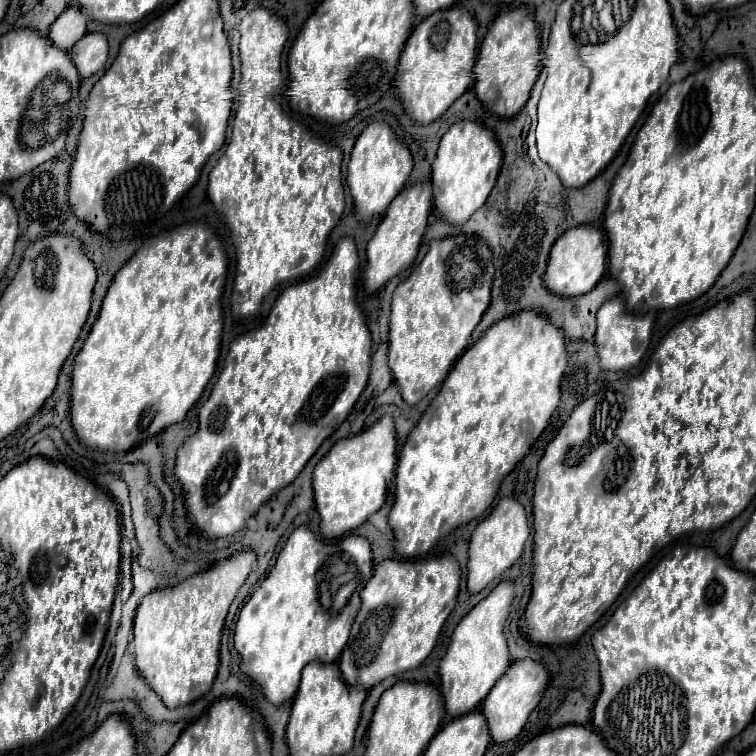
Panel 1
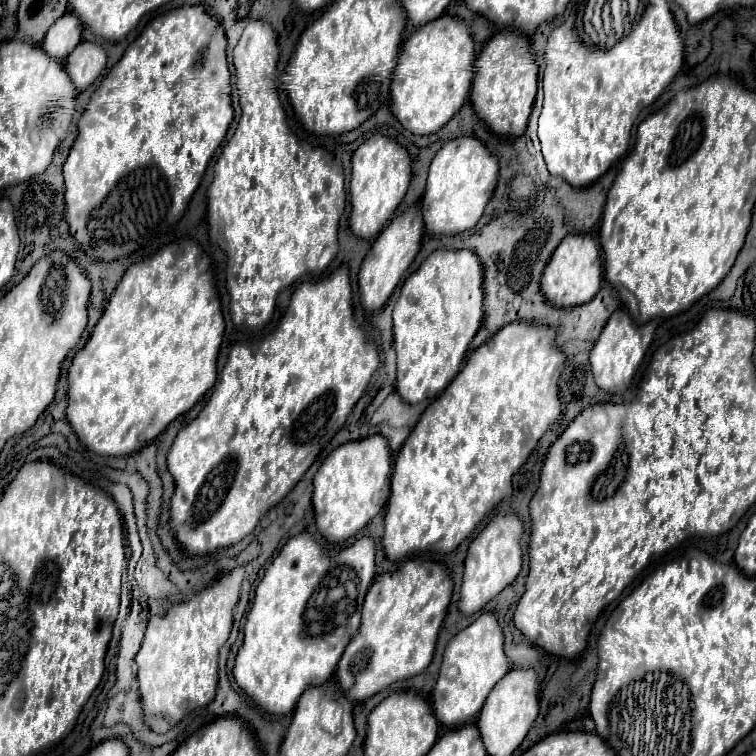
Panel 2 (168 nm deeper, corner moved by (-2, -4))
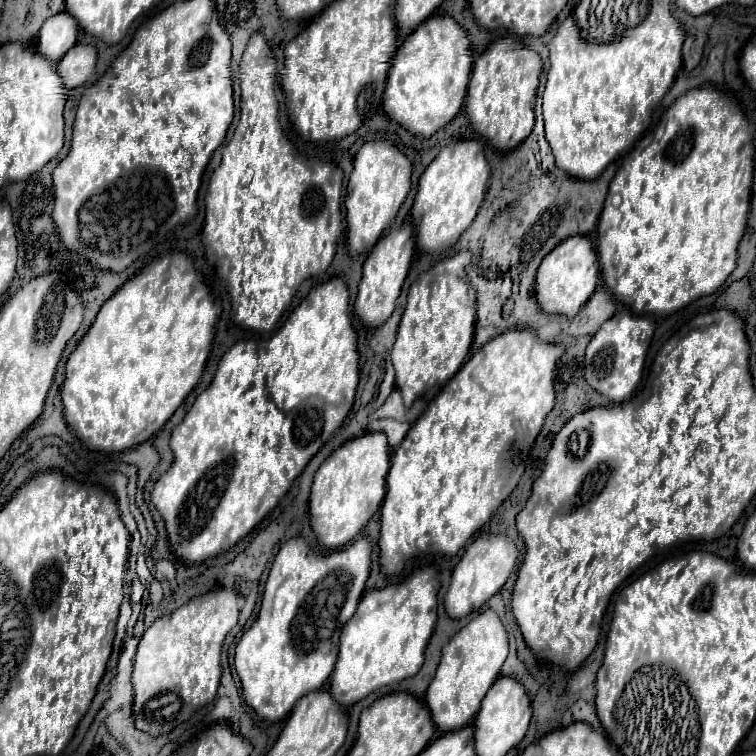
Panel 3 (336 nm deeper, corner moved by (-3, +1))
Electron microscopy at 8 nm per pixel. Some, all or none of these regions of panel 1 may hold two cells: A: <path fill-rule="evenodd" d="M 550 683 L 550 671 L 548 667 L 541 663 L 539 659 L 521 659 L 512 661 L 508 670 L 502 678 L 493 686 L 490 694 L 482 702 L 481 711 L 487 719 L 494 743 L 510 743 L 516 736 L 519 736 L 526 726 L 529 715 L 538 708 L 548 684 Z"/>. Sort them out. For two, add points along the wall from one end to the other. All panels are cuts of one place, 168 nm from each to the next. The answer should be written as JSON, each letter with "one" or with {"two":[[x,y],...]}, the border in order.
{"A":"one"}

